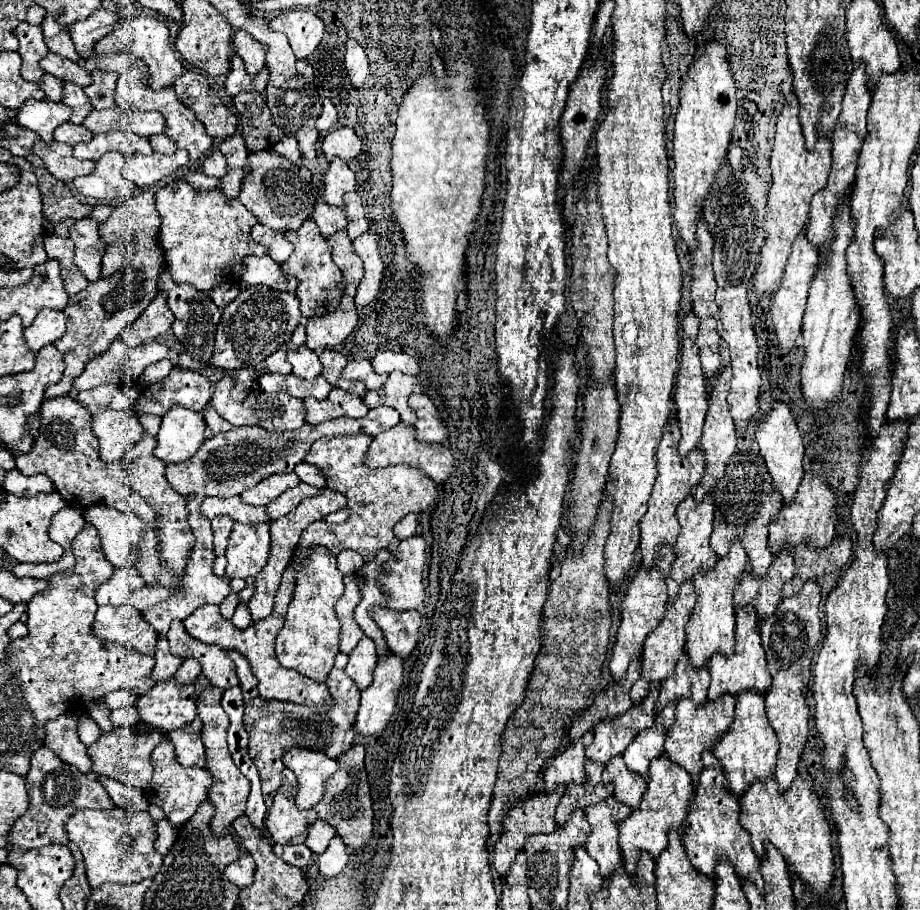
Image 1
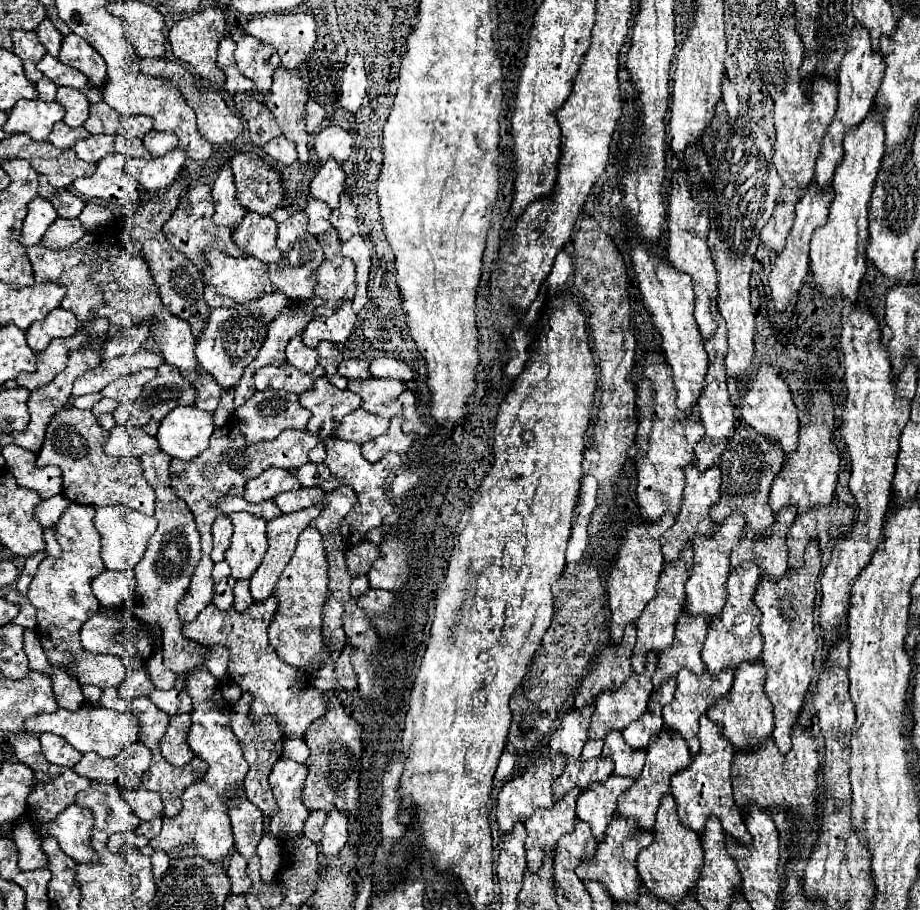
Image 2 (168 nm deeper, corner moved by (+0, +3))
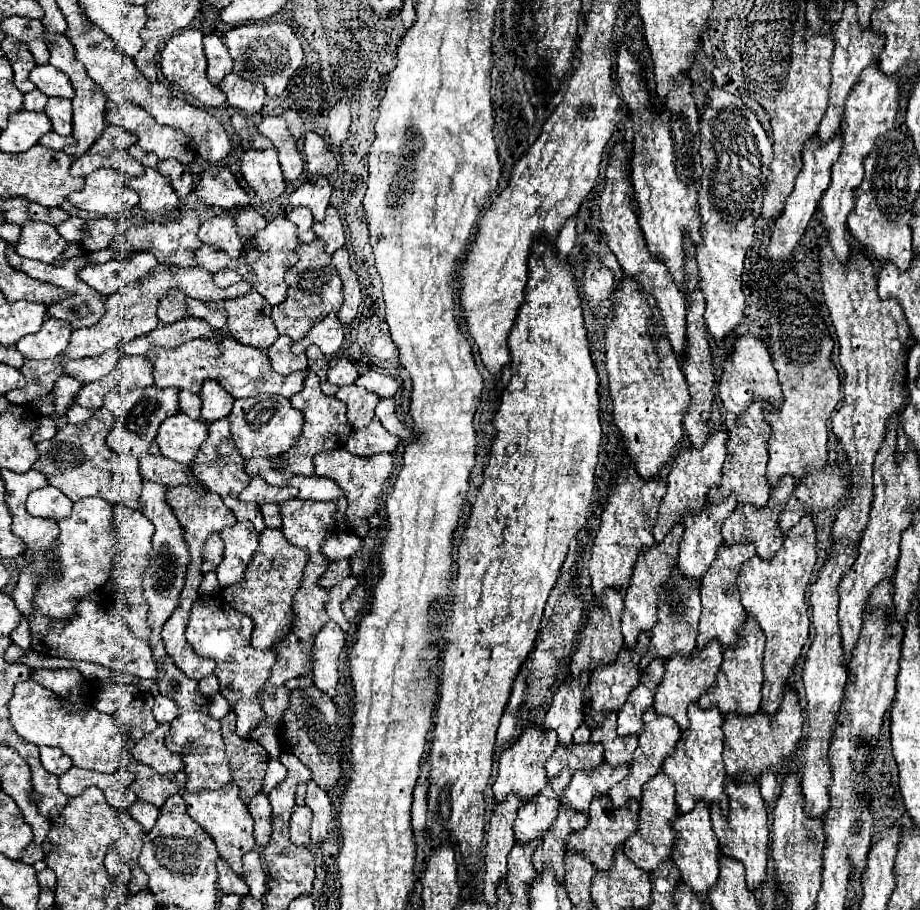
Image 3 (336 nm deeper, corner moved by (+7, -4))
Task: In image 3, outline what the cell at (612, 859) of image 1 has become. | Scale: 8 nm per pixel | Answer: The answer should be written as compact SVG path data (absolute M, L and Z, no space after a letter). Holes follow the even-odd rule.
M601 764L601 768L595 770L581 770L573 772L573 778L569 786L565 788L563 802L573 806L575 810L589 814L589 804L595 794L607 794L613 784L623 780L629 772L627 764L621 764L617 768L609 768L609 764Z

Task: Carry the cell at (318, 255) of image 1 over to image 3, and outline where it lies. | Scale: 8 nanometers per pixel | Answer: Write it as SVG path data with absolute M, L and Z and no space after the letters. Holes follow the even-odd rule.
M275 218L271 220L265 230L257 232L253 238L253 244L259 248L259 260L249 262L249 264L241 264L239 266L239 274L243 276L245 282L251 282L255 286L255 290L271 304L281 304L285 300L287 294L287 282L285 282L285 272L287 268L291 268L293 264L297 264L299 256L295 254L295 246L299 244L297 240L297 232L293 228L293 224L287 218Z

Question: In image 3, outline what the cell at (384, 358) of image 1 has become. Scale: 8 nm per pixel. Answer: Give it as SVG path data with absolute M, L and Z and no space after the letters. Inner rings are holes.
M357 360L357 370L359 370L359 378L355 380L355 384L367 388L369 392L377 394L379 398L393 398L397 394L397 390L401 388L393 376L383 374L381 370L377 370L373 364L369 364L365 360Z

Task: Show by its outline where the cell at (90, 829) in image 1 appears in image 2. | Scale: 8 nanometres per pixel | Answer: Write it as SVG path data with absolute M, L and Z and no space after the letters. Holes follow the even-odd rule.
M72 803L52 823L44 825L44 833L58 839L60 849L78 863L96 863L98 857L92 849L92 813Z

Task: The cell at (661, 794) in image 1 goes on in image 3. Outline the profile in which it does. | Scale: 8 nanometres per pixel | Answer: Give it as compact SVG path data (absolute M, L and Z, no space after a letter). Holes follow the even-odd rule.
M653 706L643 714L643 724L645 724L645 728L641 730L641 736L639 736L639 746L635 750L635 760L633 760L633 764L629 764L629 774L625 776L625 780L617 782L609 790L609 796L611 796L611 800L613 800L615 806L623 806L629 798L635 798L635 800L641 798L641 786L651 776L655 776L661 770L665 756L673 754L675 744L677 744L677 738L681 736L681 728L677 726L677 722L673 718L667 718L667 716L657 714Z

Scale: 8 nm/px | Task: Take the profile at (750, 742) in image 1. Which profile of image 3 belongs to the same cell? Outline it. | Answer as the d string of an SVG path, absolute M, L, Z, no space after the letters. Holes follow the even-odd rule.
M747 616L745 628L741 628L741 644L737 644L737 648L729 648L729 652L723 652L721 672L717 674L717 680L715 680L711 692L705 692L699 698L699 706L701 708L717 706L723 716L729 716L729 714L751 716L751 714L755 714L761 704L763 648L765 648L765 636L763 636L761 628L757 628L757 620L753 620L753 616Z

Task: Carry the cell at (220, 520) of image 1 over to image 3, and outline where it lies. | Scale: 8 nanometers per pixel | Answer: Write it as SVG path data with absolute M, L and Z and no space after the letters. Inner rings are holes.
M211 534L207 540L205 540L205 546L203 546L203 564L201 564L201 574L207 574L211 570L215 570L223 558L223 542L219 538L219 534Z

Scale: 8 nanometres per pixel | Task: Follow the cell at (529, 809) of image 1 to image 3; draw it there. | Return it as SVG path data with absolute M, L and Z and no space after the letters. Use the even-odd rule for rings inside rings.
M525 722L523 732L519 734L517 742L513 746L509 746L507 750L503 750L499 756L499 774L493 784L495 800L503 802L507 798L507 794L511 794L511 792L517 792L523 800L529 800L535 794L539 794L541 788L545 788L545 784L547 784L547 774L545 774L543 764L553 754L555 748L557 748L555 732L545 732L543 728L539 728L531 722Z

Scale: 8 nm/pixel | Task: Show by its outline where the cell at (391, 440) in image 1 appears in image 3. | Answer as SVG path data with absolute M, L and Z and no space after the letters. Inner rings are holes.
M373 418L369 426L351 432L345 448L357 456L373 456L379 452L393 452L397 448L397 444L399 444L399 438L389 434L381 426L381 422L377 418Z

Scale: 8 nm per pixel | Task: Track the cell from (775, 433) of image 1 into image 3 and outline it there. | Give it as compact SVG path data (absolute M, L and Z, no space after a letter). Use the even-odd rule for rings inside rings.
M743 334L743 336L735 338L733 348L729 350L729 354L721 366L723 366L723 372L717 382L717 390L719 390L719 398L725 406L725 410L739 416L751 406L755 396L761 396L765 402L773 402L773 400L781 398L781 386L777 382L777 372L771 364L769 350L761 342L761 338L757 338L753 334Z

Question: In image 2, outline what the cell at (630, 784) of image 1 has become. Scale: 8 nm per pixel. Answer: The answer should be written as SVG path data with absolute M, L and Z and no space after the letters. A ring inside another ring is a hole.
M610 733L604 737L602 755L614 763L614 775L618 777L640 777L644 769L646 751L630 749L630 745L622 739L622 733Z

